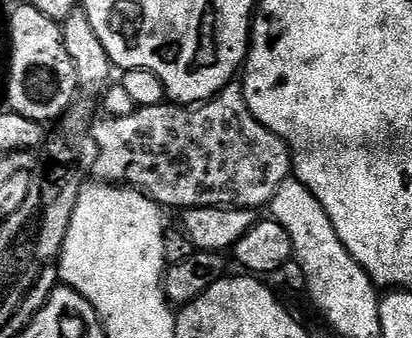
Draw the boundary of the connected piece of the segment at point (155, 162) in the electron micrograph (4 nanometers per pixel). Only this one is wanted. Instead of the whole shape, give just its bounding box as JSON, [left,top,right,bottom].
[94,85,292,209]

